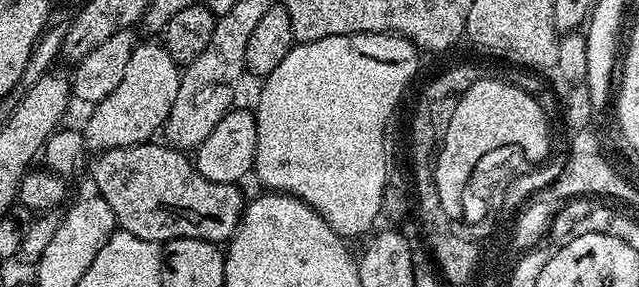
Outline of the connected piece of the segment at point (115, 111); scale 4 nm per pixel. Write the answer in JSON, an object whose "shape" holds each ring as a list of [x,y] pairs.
{"shape":[[[149,40],[153,42],[145,42],[143,44],[138,43],[131,54],[131,59],[127,62],[126,71],[123,72],[123,78],[120,80],[119,85],[117,88],[113,89],[112,92],[109,94],[106,94],[103,101],[98,102],[94,105],[94,110],[86,124],[86,126],[83,126],[83,137],[86,142],[86,145],[90,149],[94,149],[94,151],[100,152],[102,150],[114,150],[115,147],[127,147],[127,146],[136,146],[137,144],[145,141],[150,141],[156,134],[154,134],[156,131],[157,133],[164,127],[166,120],[170,116],[171,108],[174,106],[175,102],[175,95],[177,91],[179,90],[179,80],[180,80],[180,65],[174,60],[174,58],[171,56],[168,49],[166,49],[164,43],[155,41],[155,40]]]}

